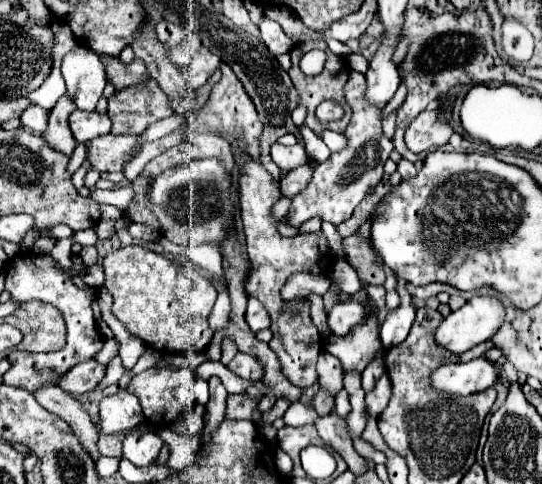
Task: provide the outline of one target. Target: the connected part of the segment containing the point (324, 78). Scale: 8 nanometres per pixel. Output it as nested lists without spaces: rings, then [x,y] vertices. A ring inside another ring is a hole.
[[[304,41],[304,43],[298,43],[298,45],[294,45],[294,47],[292,47],[290,57],[292,57],[292,67],[290,67],[288,75],[290,75],[290,79],[292,79],[294,87],[296,87],[298,95],[300,95],[300,105],[306,105],[306,107],[308,107],[308,115],[306,115],[304,125],[306,125],[308,129],[312,129],[316,135],[320,135],[322,125],[320,125],[320,123],[314,119],[314,111],[316,111],[316,107],[318,107],[318,105],[320,105],[324,99],[334,99],[341,103],[341,105],[344,107],[344,119],[342,119],[340,123],[330,123],[330,125],[326,125],[326,127],[328,127],[328,129],[334,129],[334,131],[344,131],[344,129],[346,129],[346,125],[348,125],[348,121],[350,121],[352,117],[352,110],[349,109],[346,104],[345,97],[342,95],[342,87],[346,85],[348,75],[352,73],[352,69],[350,69],[348,61],[346,61],[344,57],[334,55],[334,53],[328,49],[328,45],[326,45],[324,41]],[[312,49],[324,49],[324,51],[328,53],[326,67],[324,67],[324,71],[322,71],[320,75],[304,75],[304,73],[300,71],[300,67],[298,67],[298,63],[300,63],[300,59],[302,59],[302,55],[304,55],[304,53],[308,53],[308,51],[312,51]]]

